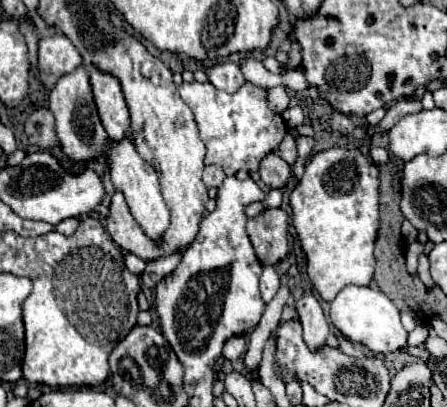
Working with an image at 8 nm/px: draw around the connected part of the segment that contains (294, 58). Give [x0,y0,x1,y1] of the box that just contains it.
[283,40,301,70]

